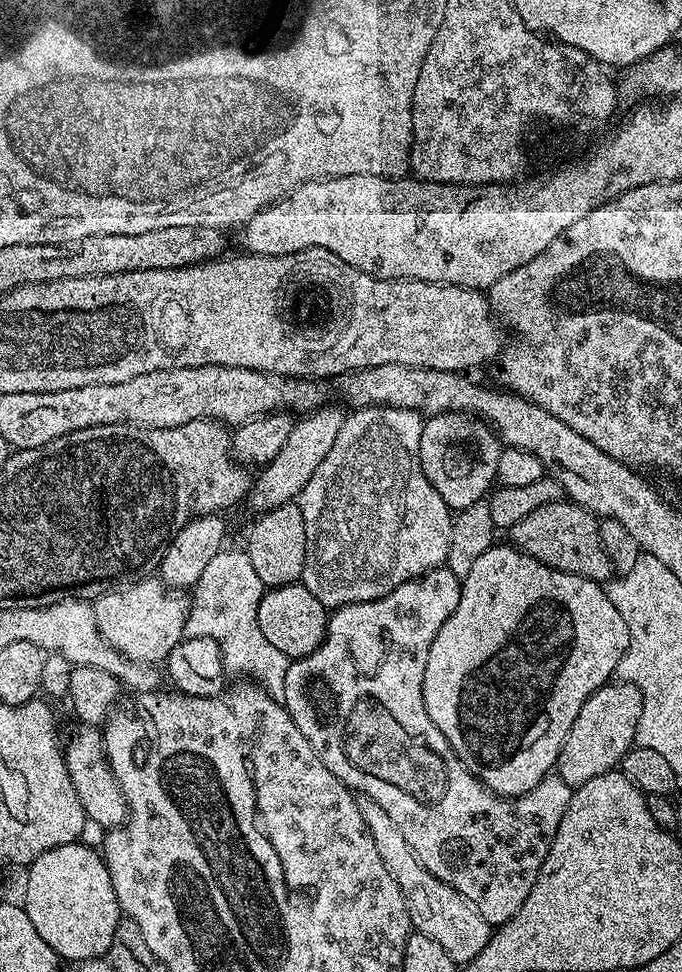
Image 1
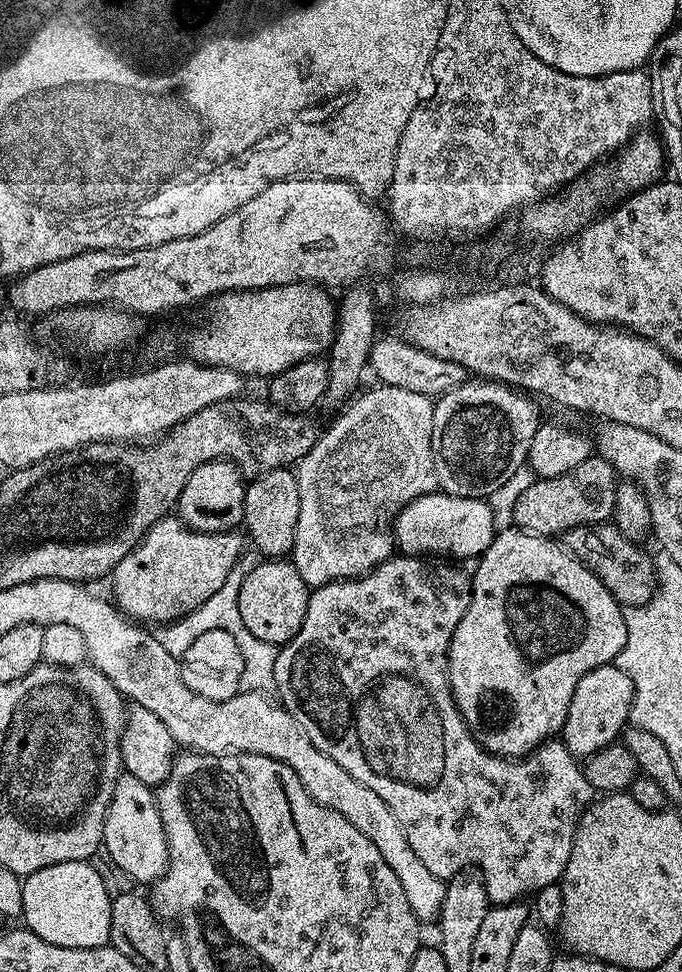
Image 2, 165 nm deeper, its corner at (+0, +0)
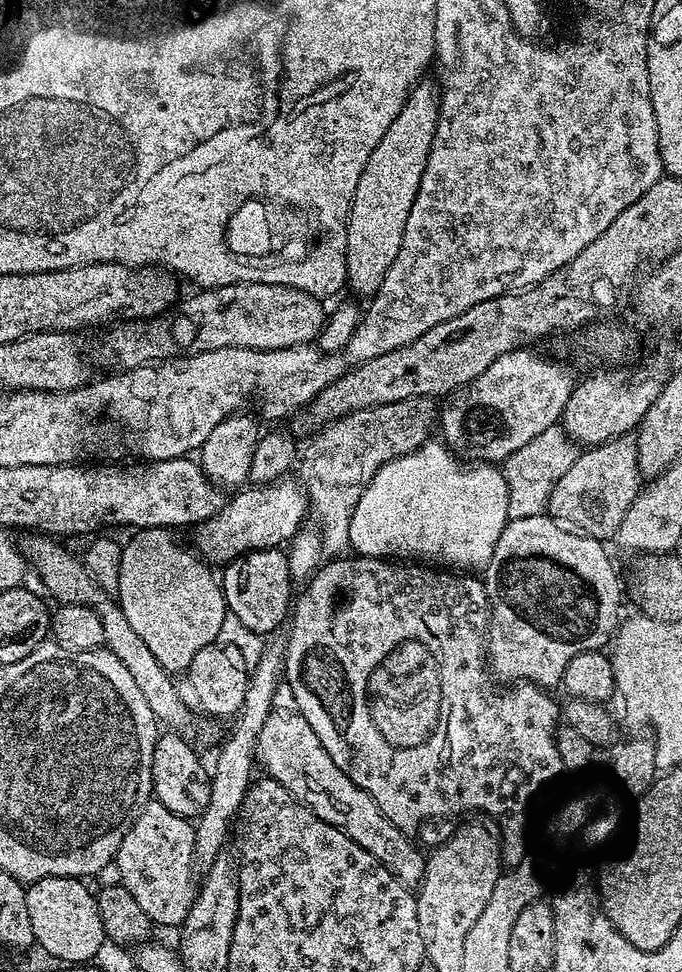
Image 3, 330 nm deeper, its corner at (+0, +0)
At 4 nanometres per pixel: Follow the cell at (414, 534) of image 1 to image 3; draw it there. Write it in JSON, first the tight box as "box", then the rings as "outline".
{"box":[299,396,438,557],"outline":[[[419,396],[402,402],[390,402],[382,406],[352,412],[340,420],[331,421],[321,431],[325,432],[309,446],[308,453],[305,456],[303,453],[302,463],[299,465],[299,468],[301,467],[299,479],[309,498],[311,515],[320,516],[320,521],[318,521],[320,537],[324,551],[329,557],[339,557],[343,553],[340,551],[349,547],[350,518],[354,514],[354,506],[358,506],[358,498],[362,498],[365,486],[374,478],[374,474],[378,474],[380,467],[389,464],[391,460],[396,460],[399,456],[410,454],[428,443],[438,420],[438,404],[437,408],[436,404],[435,399]]]}

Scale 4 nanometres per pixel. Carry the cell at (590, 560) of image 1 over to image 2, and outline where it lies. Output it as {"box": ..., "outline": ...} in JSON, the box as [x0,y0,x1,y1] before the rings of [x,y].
{"box":[562,523,656,608],"outline":[[[615,523],[587,524],[586,526],[574,526],[562,536],[563,543],[572,555],[577,556],[589,570],[600,579],[610,590],[610,594],[616,599],[616,603],[624,608],[637,608],[643,604],[649,604],[656,594],[656,565],[653,557],[647,556],[641,545],[630,542],[622,530],[616,528]]]}

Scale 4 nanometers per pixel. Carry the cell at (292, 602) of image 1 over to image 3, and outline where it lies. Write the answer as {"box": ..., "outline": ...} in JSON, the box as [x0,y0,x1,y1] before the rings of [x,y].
{"box":[222,548,294,634],"outline":[[[263,548],[257,552],[247,552],[226,565],[223,569],[222,589],[227,611],[246,630],[269,634],[280,623],[287,621],[294,604],[294,581],[290,574],[287,555],[280,548]]]}

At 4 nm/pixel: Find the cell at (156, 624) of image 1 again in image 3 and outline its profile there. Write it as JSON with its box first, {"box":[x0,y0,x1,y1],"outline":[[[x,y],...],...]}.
{"box":[195,478,310,566],"outline":[[[285,478],[277,480],[275,484],[257,484],[237,491],[233,495],[237,496],[233,500],[231,497],[218,514],[195,525],[195,551],[209,565],[226,566],[231,560],[245,556],[247,552],[287,545],[305,523],[304,515],[307,517],[310,512],[307,494],[303,487],[295,479],[293,480]]]}

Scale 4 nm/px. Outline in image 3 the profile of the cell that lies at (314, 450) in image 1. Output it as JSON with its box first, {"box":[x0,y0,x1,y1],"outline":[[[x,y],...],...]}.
{"box":[344,78,440,297],"outline":[[[424,78],[412,87],[412,92],[406,98],[402,110],[398,110],[398,118],[390,122],[390,130],[382,134],[382,142],[374,146],[370,158],[366,158],[366,166],[362,166],[362,178],[358,178],[348,224],[344,227],[347,287],[353,288],[357,292],[355,293],[357,297],[375,296],[382,286],[382,278],[386,278],[386,270],[390,270],[394,258],[398,258],[398,246],[402,246],[402,234],[406,234],[406,218],[410,218],[410,206],[414,206],[414,198],[418,194],[418,182],[422,182],[422,170],[426,170],[426,158],[430,158],[434,134],[440,121],[440,92],[433,81],[432,84],[428,78]]]}

